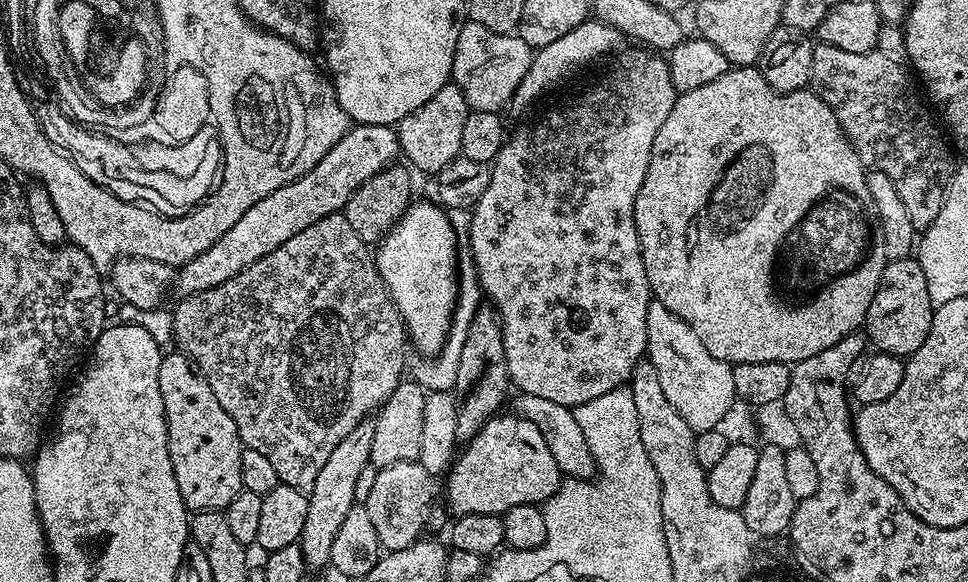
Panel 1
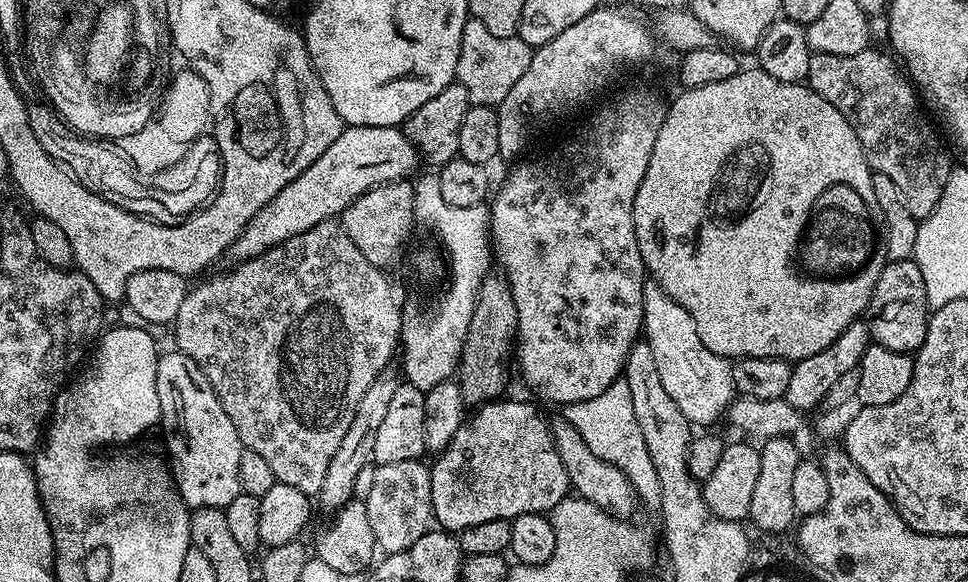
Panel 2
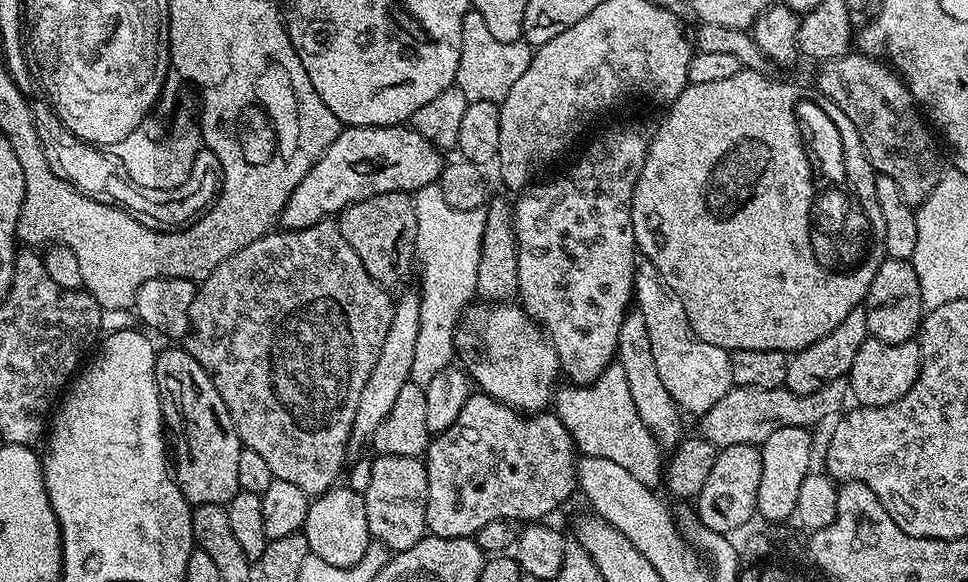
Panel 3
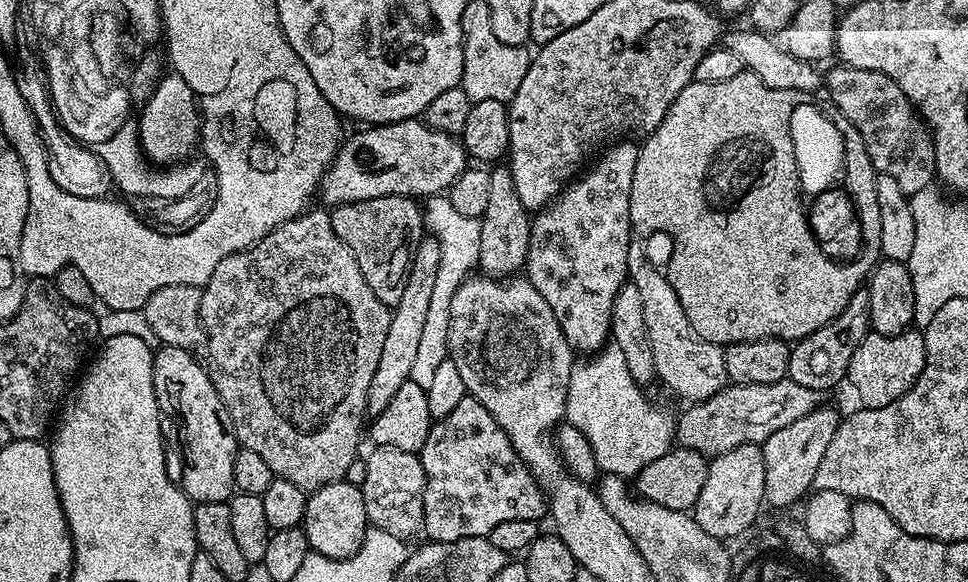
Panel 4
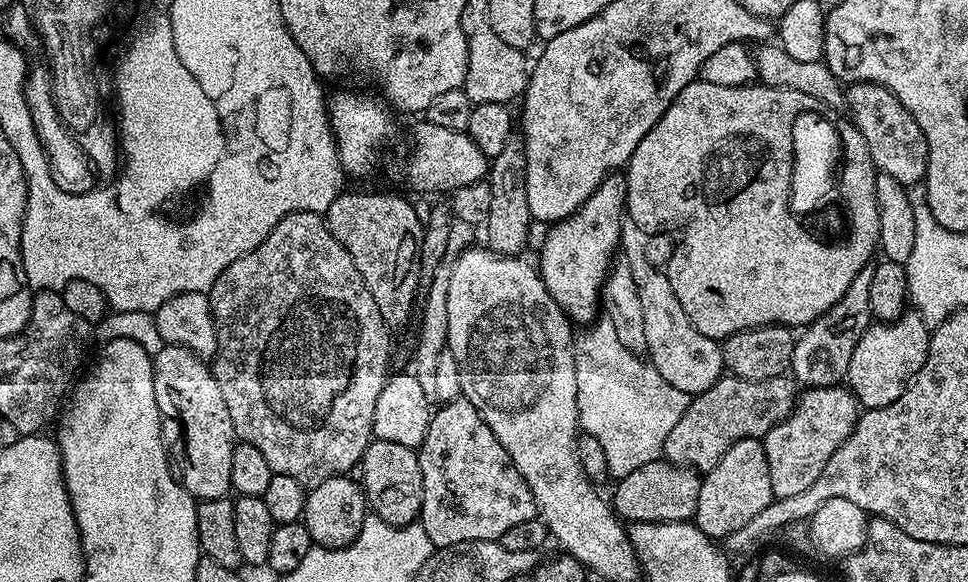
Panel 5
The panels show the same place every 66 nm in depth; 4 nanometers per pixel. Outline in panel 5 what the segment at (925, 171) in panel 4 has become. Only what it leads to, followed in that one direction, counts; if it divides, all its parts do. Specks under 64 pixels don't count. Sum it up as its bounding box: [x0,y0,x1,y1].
[846,84,928,186]

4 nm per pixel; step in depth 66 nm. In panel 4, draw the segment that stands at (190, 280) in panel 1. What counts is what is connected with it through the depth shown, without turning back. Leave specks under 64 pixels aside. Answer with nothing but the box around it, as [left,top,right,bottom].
[318,119,470,206]

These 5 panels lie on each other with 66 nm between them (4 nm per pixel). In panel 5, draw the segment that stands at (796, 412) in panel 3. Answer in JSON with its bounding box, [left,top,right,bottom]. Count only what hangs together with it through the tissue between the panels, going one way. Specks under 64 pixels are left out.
[663,375,798,474]

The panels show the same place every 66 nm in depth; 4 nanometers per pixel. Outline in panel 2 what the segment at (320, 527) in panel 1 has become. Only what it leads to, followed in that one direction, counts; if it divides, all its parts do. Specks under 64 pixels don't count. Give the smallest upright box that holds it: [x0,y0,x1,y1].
[318,374,401,514]

